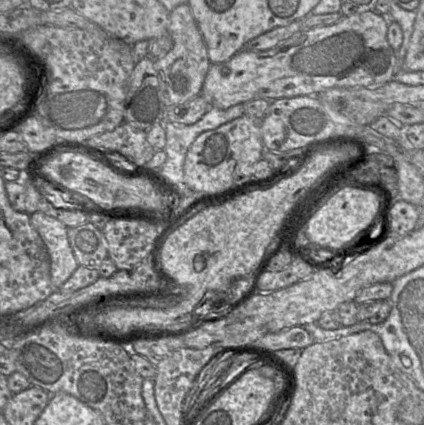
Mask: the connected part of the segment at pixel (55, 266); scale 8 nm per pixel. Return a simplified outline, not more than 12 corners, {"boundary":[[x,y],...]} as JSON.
{"boundary":[[43,212],[30,215],[50,258],[58,290],[78,268],[68,228]]}

